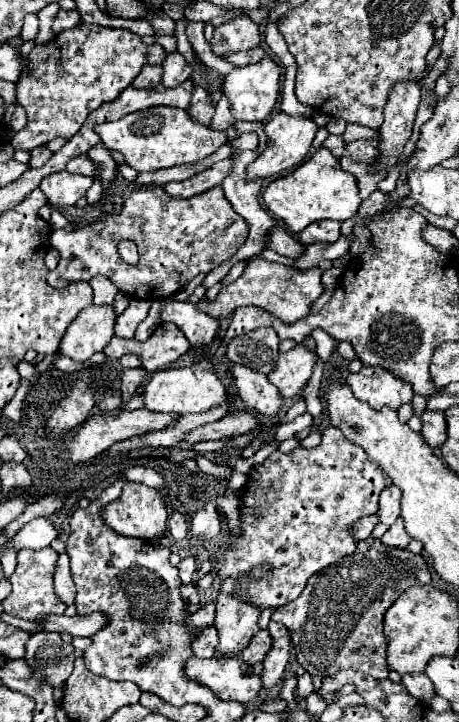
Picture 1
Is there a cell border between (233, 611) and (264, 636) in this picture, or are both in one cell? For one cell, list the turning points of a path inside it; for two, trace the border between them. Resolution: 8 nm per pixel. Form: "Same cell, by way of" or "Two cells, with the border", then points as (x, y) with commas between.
Two cells, with the border (236, 657), (238, 653), (241, 653), (244, 649), (246, 649), (246, 647), (250, 644), (250, 641), (254, 638), (254, 635), (257, 635), (261, 631)

